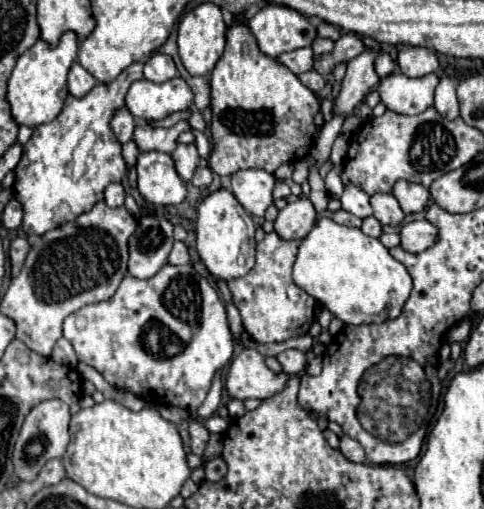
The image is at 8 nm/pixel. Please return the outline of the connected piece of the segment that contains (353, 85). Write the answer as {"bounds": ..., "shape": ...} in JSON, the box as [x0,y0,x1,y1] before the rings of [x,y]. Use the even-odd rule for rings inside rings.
{"bounds":[334,47,382,115],"shape":[[[368,47],[358,57],[348,61],[340,95],[334,101],[334,113],[350,115],[352,109],[366,97],[366,93],[380,83],[380,77],[374,71],[374,61],[378,53],[382,53],[378,47]]]}

